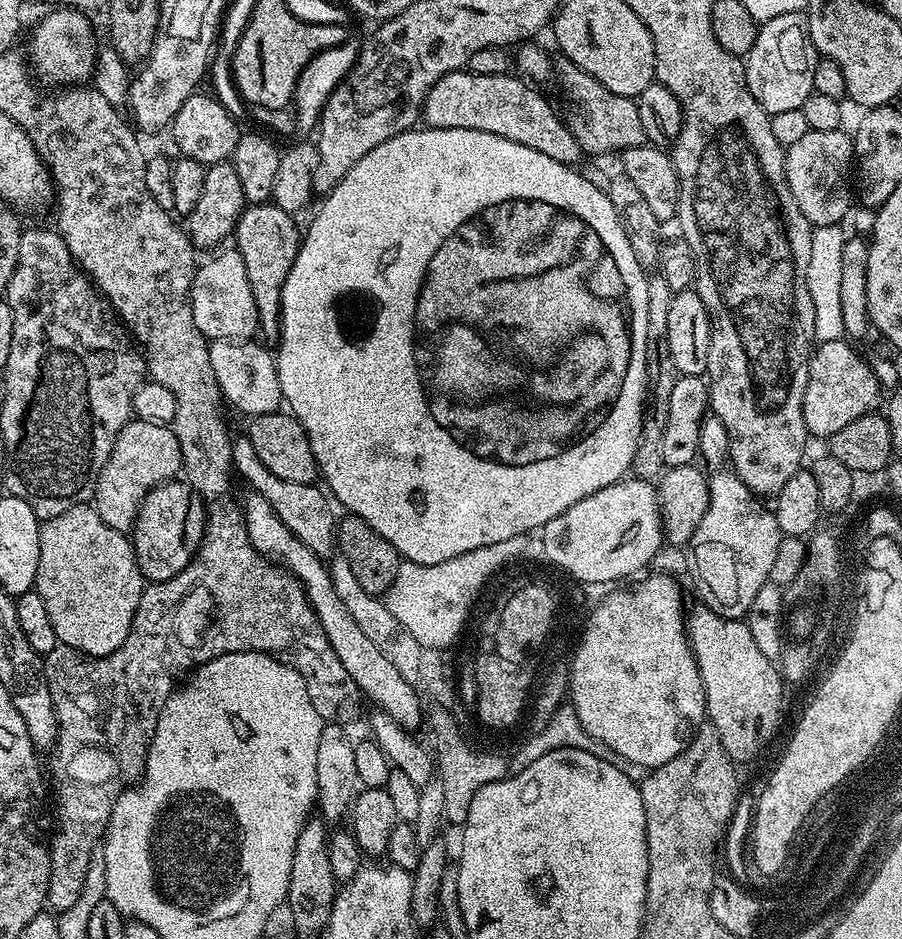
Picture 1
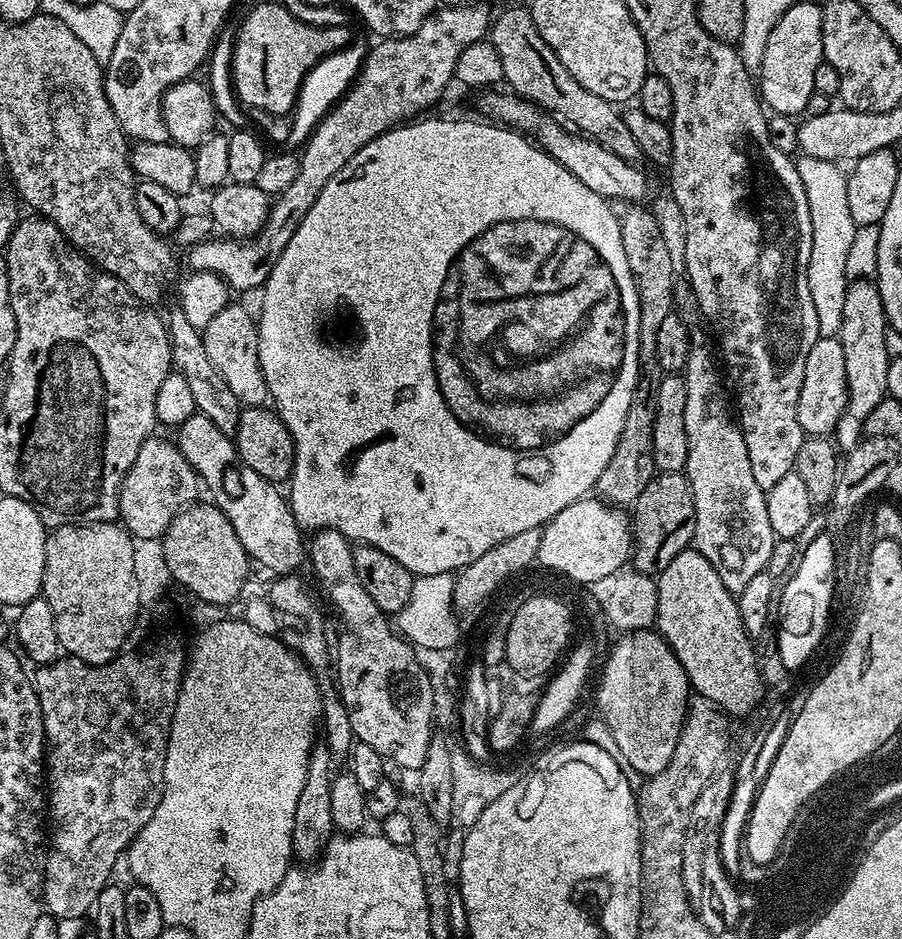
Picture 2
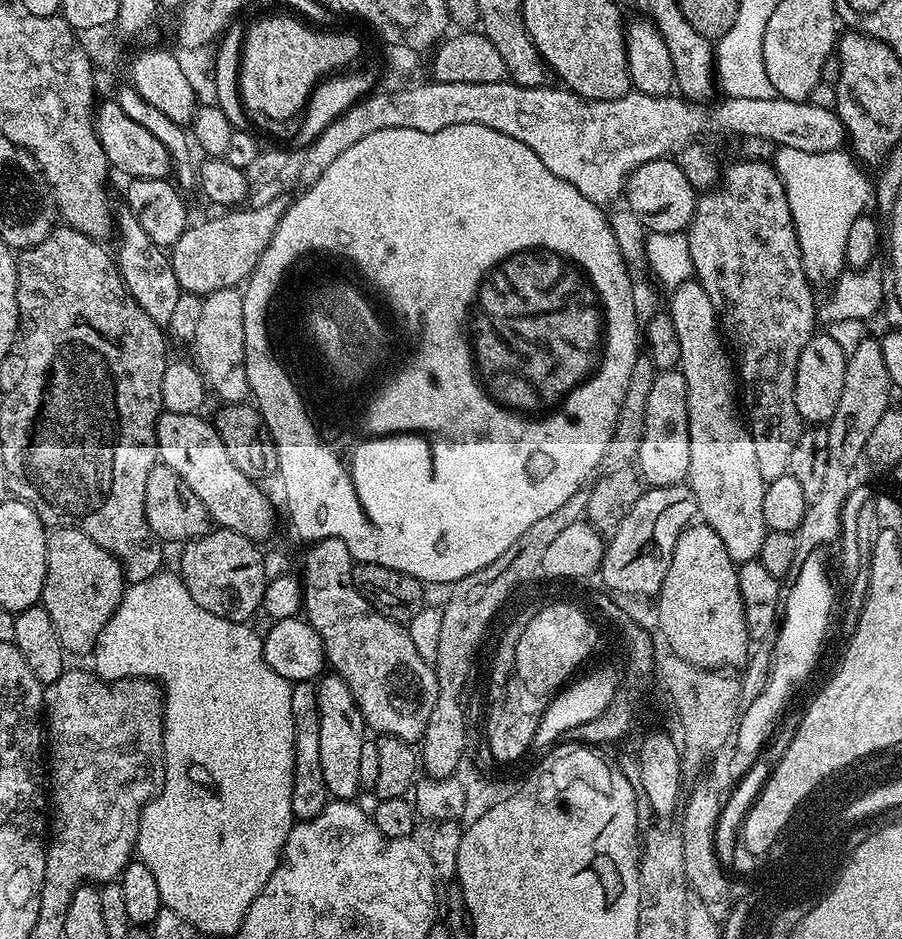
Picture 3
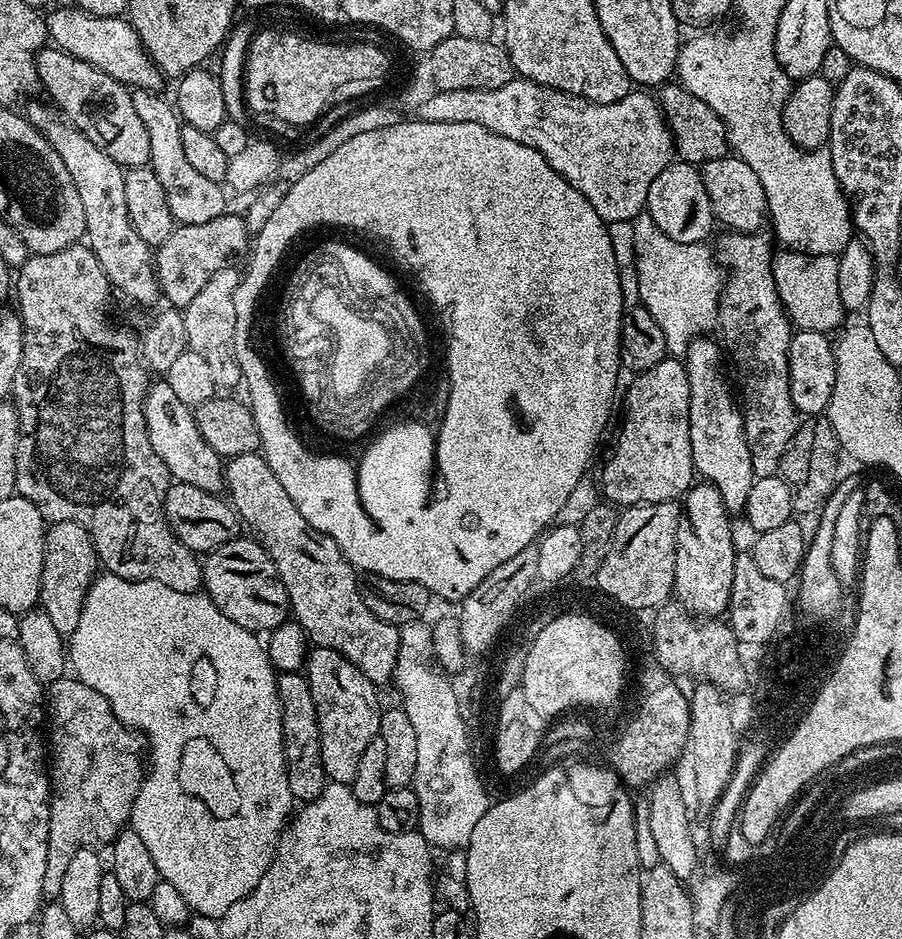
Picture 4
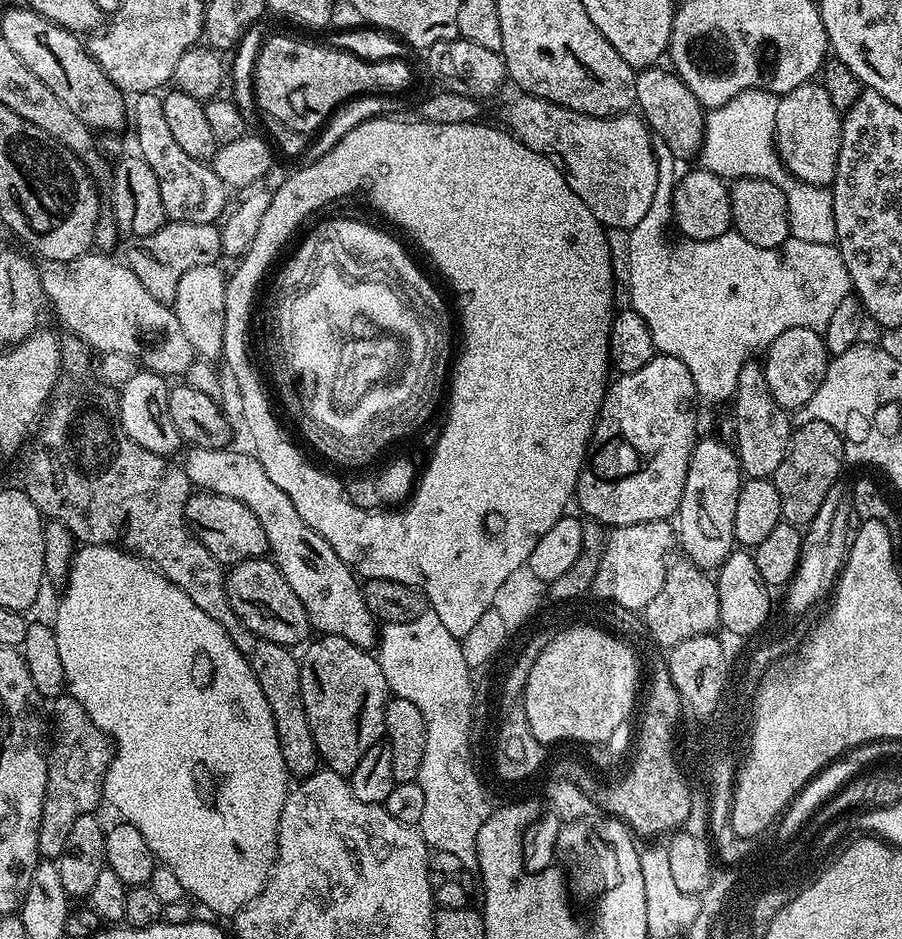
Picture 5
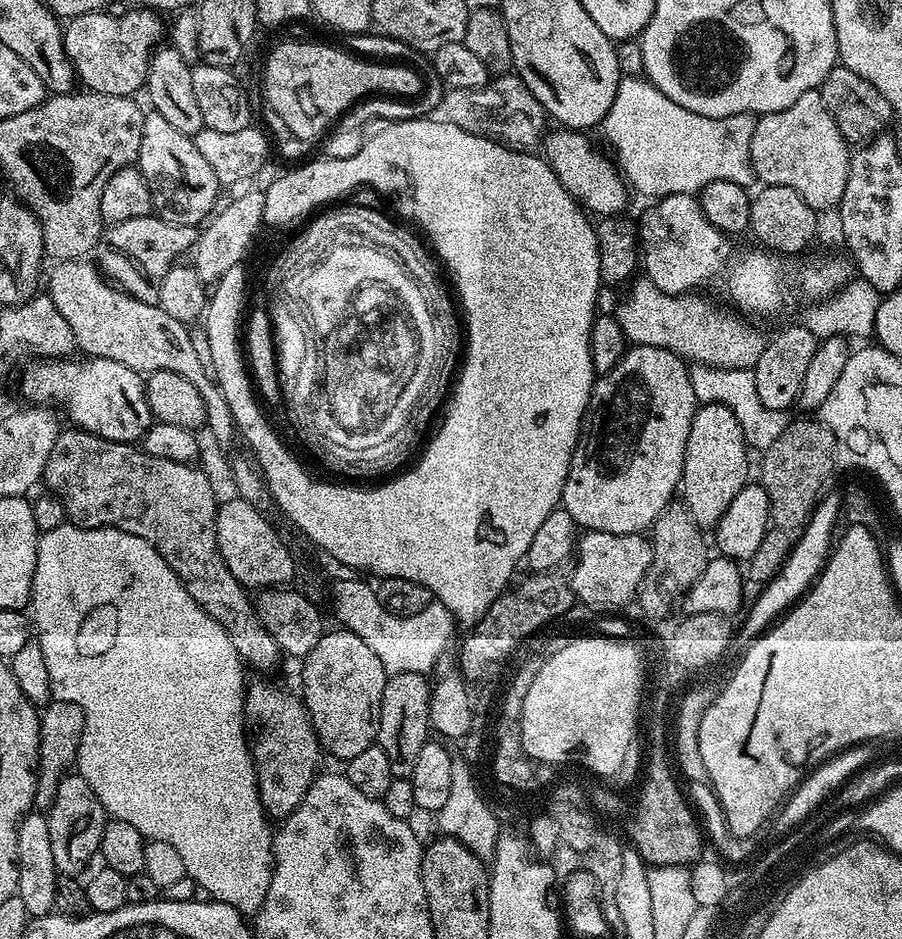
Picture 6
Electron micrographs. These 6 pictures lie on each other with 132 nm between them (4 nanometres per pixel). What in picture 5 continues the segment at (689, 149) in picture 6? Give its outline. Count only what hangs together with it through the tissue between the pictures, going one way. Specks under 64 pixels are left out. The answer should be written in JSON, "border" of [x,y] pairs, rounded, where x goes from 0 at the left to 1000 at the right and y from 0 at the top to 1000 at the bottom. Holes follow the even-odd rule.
{"border":[[[828,94],[809,109],[788,116],[780,126],[780,148],[774,163],[775,178],[808,193],[825,187],[845,190],[861,196],[871,207],[876,251],[892,258],[927,259],[925,215],[917,199],[895,196],[877,187],[860,163],[860,109],[859,98],[844,94]]]}

